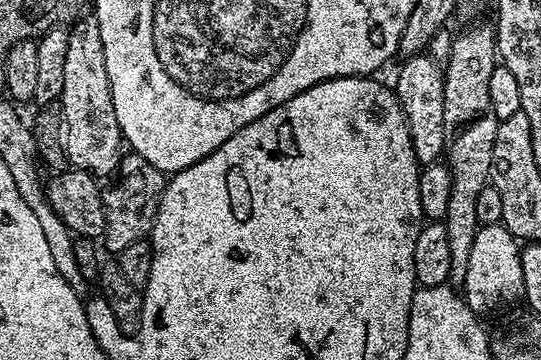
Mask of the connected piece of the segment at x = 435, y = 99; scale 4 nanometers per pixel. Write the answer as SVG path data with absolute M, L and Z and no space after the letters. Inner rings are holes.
M428 54L413 56L401 65L398 72L396 95L402 113L406 115L406 125L412 138L412 150L419 165L439 163L441 154L448 144L444 134L444 74L440 66Z

